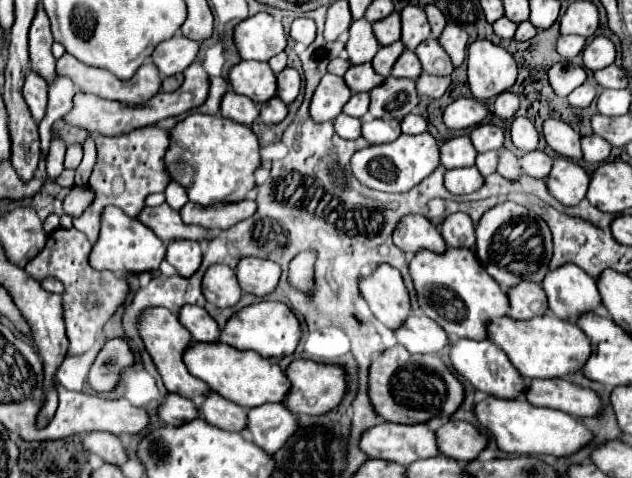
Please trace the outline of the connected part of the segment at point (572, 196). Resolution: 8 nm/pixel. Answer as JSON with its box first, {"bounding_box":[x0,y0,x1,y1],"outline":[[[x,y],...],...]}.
{"bounding_box":[546,159,590,205],"outline":[[[554,159],[554,167],[546,179],[548,189],[562,205],[578,205],[588,191],[590,175],[574,161]]]}

